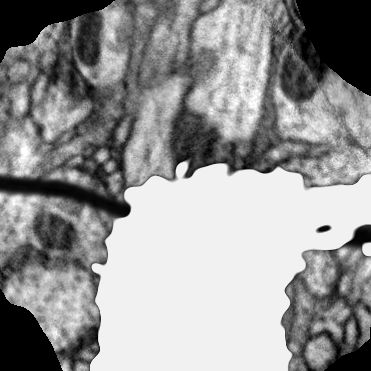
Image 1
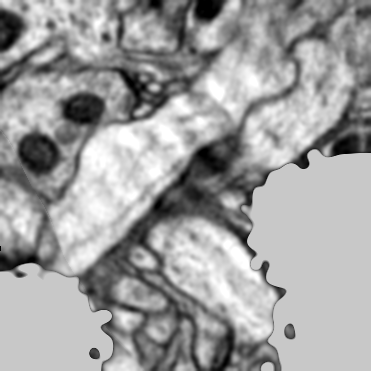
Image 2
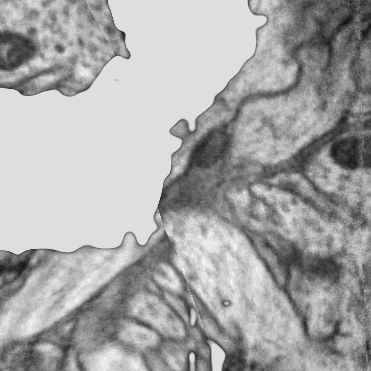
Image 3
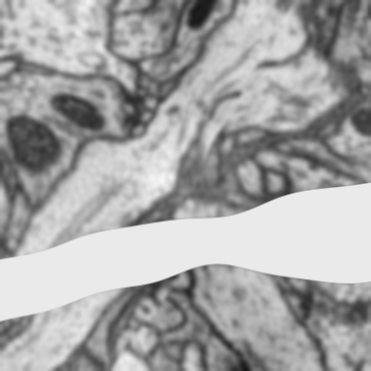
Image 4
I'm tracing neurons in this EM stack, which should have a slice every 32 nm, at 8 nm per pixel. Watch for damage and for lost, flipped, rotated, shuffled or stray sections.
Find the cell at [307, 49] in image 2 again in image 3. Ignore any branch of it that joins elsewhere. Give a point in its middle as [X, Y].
[271, 130]

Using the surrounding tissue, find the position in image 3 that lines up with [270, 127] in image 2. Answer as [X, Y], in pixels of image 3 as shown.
[267, 116]

